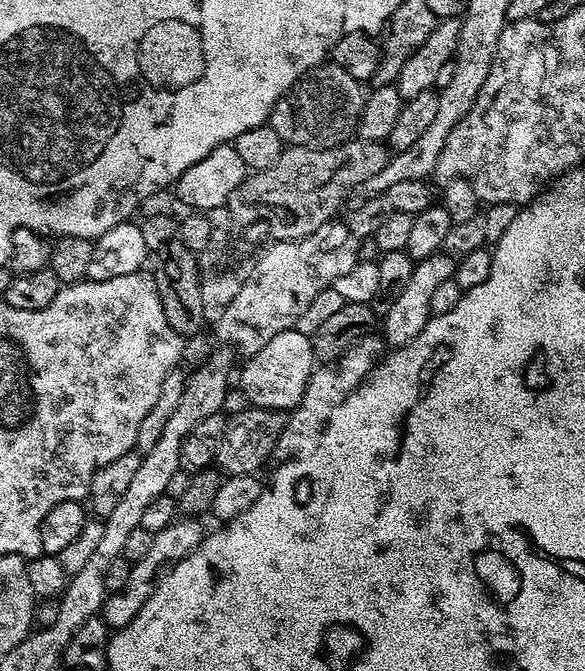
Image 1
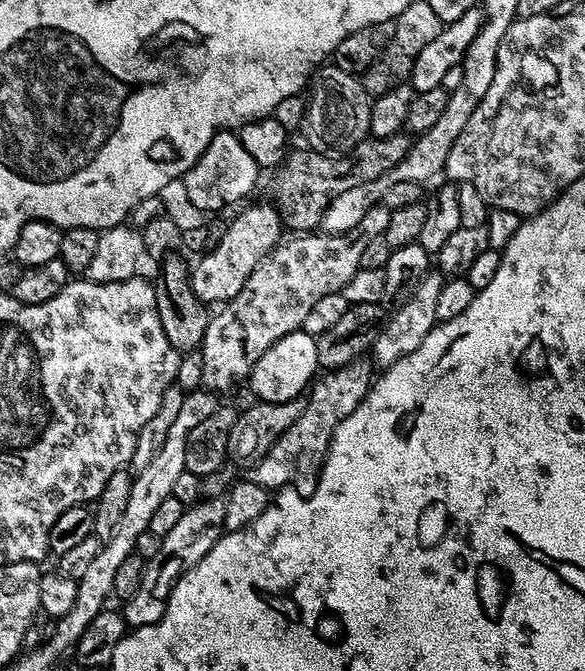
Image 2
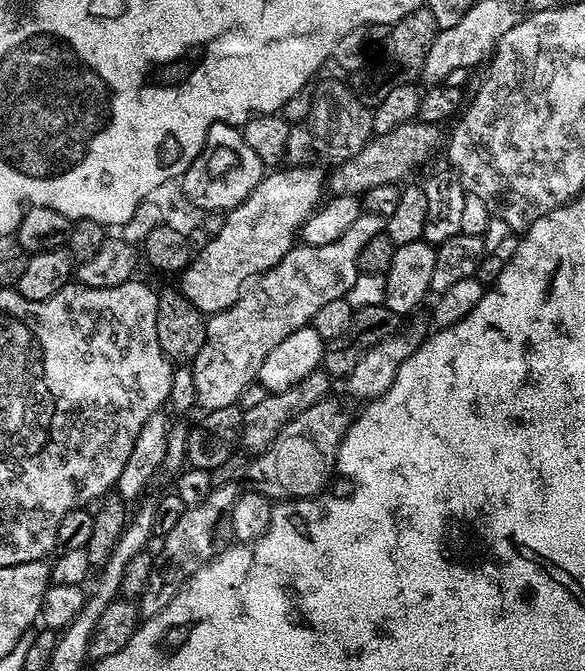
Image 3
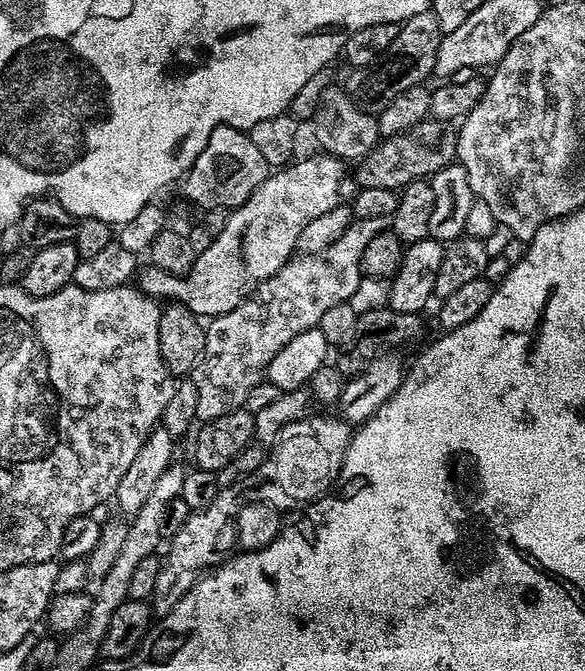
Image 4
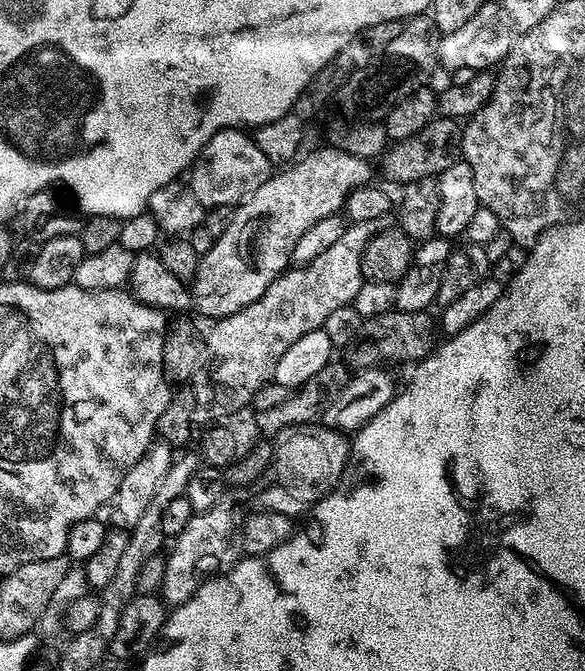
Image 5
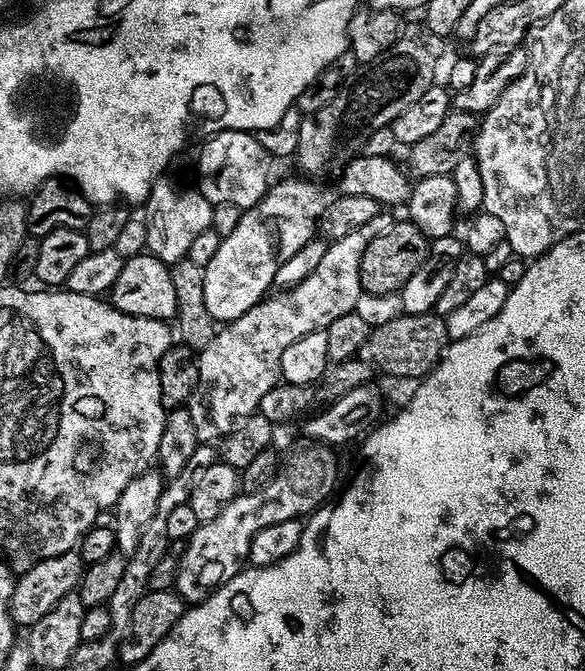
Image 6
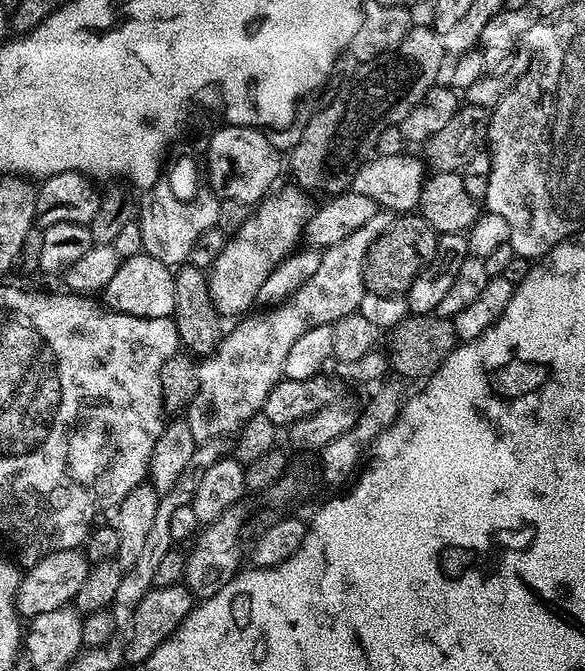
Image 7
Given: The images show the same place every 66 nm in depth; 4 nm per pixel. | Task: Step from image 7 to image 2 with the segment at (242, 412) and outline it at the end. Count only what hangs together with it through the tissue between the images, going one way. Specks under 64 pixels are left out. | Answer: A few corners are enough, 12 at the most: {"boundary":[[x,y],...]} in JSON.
{"boundary":[[377,206],[349,232],[296,234],[209,319],[201,385],[228,394],[343,293]]}

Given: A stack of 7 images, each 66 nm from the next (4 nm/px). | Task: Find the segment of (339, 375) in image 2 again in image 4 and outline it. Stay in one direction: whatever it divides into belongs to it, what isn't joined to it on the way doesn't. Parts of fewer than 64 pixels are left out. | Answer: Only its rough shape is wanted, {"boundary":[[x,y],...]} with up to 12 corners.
{"boundary":[[335,415],[303,416],[267,449],[257,481],[288,500],[337,483],[350,439]]}

